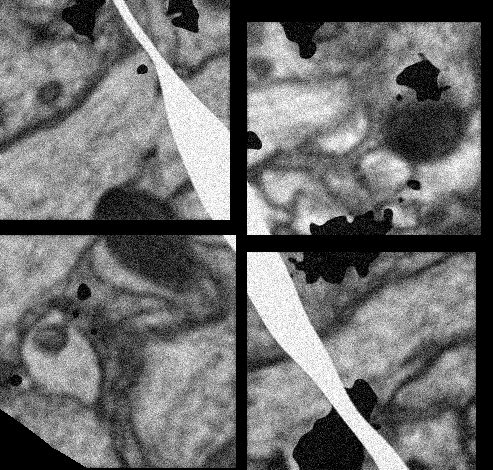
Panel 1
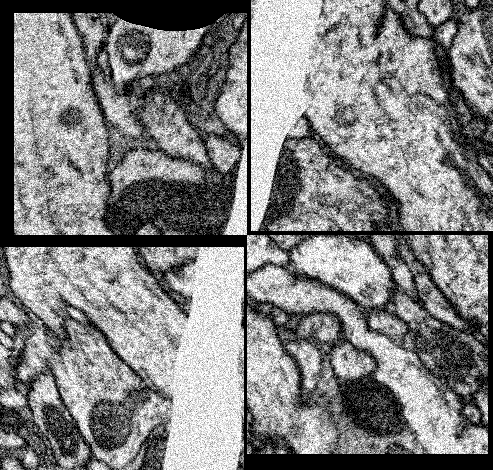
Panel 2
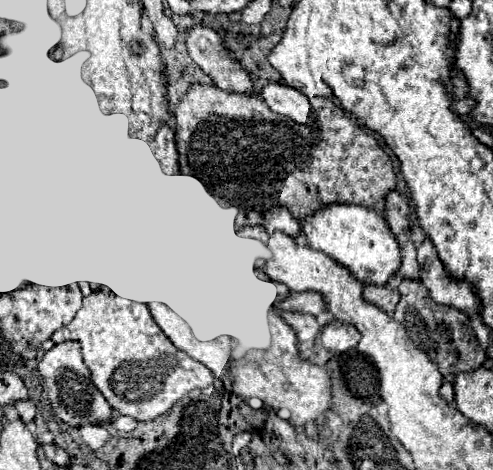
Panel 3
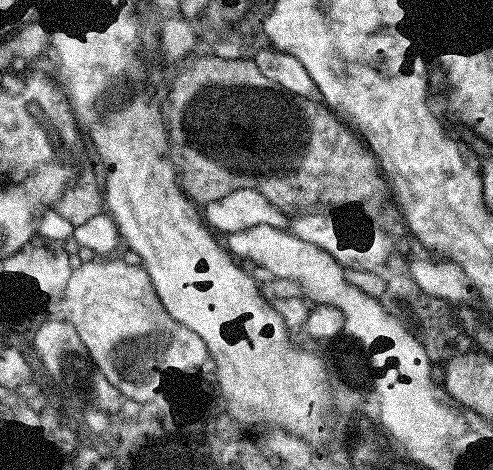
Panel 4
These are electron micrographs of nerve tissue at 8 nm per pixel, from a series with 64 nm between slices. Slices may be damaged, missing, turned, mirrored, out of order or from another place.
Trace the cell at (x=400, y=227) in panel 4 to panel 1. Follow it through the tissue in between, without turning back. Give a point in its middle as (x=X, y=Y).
(x=358, y=283)

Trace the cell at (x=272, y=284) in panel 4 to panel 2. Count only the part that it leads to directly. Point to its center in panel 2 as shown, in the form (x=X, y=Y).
(x=323, y=329)

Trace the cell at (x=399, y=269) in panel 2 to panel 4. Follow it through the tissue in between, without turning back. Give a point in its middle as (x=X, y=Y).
(x=398, y=266)

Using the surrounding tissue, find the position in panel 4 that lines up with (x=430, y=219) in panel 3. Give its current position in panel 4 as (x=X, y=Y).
(x=413, y=216)

